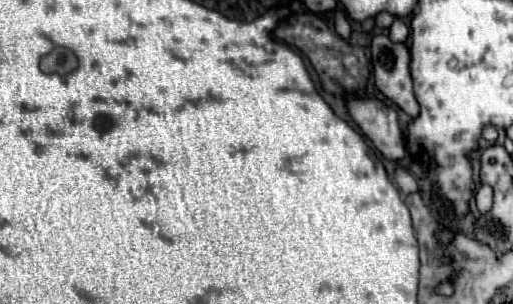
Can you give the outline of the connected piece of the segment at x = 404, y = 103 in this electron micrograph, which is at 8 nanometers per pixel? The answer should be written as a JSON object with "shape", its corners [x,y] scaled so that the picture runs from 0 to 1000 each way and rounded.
{"shape":[[[733,115],[721,148],[729,260],[745,313],[768,332],[799,385],[815,378],[815,332],[807,319],[799,253],[799,168],[788,141],[768,141],[752,115]]]}

